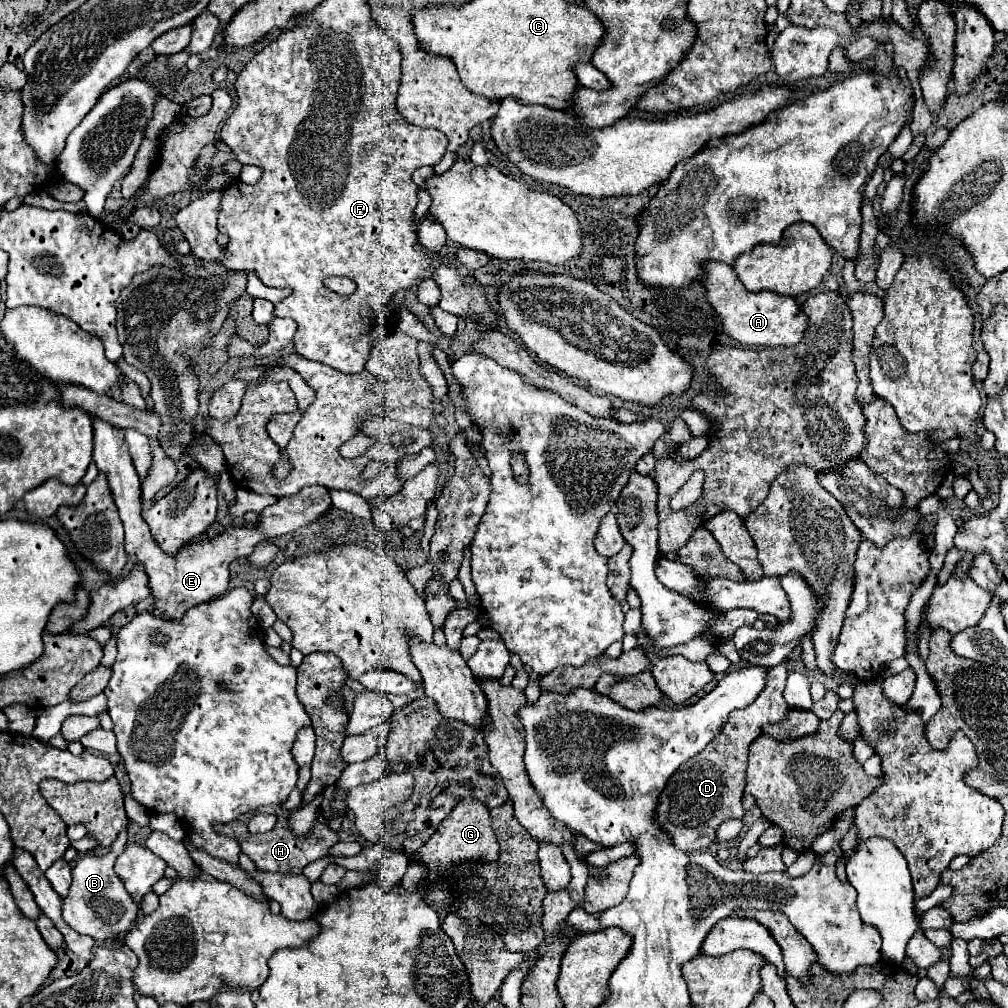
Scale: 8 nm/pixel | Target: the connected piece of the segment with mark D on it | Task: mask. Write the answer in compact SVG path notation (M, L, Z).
M787 660L769 670L767 686L757 700L741 710L733 710L723 732L707 744L697 756L683 762L667 782L667 788L659 796L655 808L655 822L665 828L671 842L683 852L707 850L715 842L715 832L723 820L743 818L745 810L741 804L745 788L745 768L749 744L761 734L763 724L781 722L787 716L787 702L783 700L783 688L787 680Z

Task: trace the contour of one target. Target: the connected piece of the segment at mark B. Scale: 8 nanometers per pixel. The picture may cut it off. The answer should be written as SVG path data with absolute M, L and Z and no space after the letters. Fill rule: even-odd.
M127 828L115 840L109 854L105 856L85 854L79 858L77 866L73 868L73 884L69 888L67 898L63 900L63 920L75 932L87 934L95 940L107 940L107 938L129 932L131 926L135 924L139 906L135 900L131 900L131 894L125 890L123 882L119 882L119 876L113 870L117 856L125 850L125 842L127 842L125 838L127 838Z

